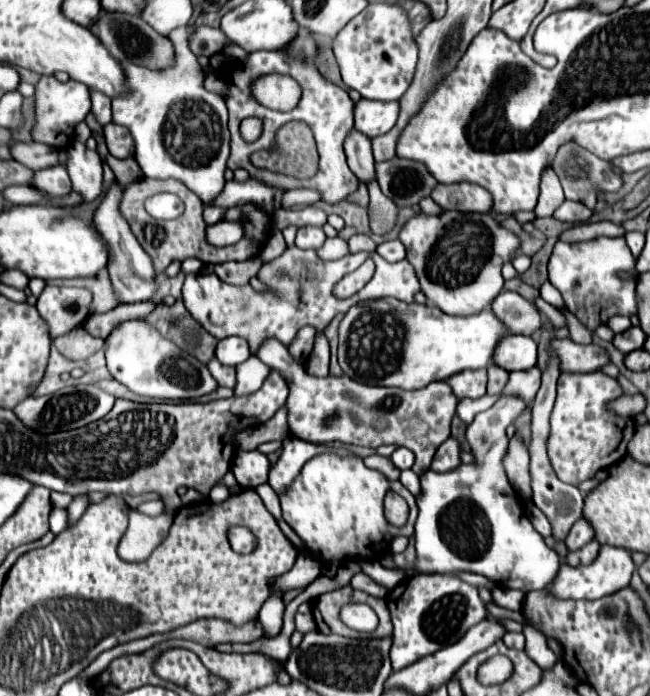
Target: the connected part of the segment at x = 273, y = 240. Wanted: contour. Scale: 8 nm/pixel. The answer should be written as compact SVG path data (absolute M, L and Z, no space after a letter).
M272 231L264 245L261 259L263 262L271 261L282 255L284 251L286 251L286 241L284 241L282 233L280 231Z

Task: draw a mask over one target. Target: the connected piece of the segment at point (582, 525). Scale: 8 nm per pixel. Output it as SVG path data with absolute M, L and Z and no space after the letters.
M578 519L578 523L574 523L574 527L570 529L568 537L566 537L566 547L568 551L580 549L582 545L586 545L590 539L594 539L594 531L592 525L588 523L588 519Z

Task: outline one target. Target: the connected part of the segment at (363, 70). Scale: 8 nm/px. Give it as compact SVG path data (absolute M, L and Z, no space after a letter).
M382 1L370 3L362 13L358 13L358 17L354 17L334 37L334 55L336 55L336 61L340 65L342 79L350 89L356 89L366 99L398 101L406 93L406 89L410 87L414 71L416 71L416 63L418 63L418 43L412 35L408 11L402 9L400 5L394 5L394 3L382 3Z

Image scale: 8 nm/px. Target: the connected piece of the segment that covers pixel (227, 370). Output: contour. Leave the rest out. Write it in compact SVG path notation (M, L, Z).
M216 359L210 363L210 373L212 373L212 377L214 377L220 385L224 385L224 387L234 387L234 383L236 383L236 371L234 371L234 367L222 365L222 363L216 361Z

